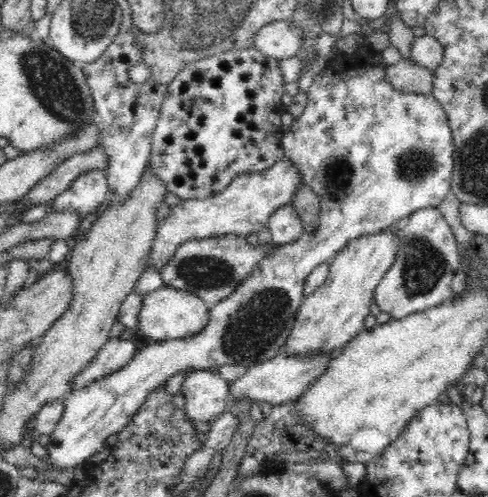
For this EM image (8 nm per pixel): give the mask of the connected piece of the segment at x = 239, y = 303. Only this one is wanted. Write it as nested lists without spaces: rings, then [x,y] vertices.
[[[363,43],[354,54],[346,55],[341,52],[337,54],[332,54],[331,59],[324,69],[322,69],[317,77],[313,78],[313,83],[307,90],[308,102],[303,114],[296,119],[292,126],[286,130],[285,134],[282,136],[282,146],[285,152],[286,158],[292,161],[294,167],[298,169],[300,173],[300,178],[302,183],[318,193],[321,202],[321,211],[319,214],[318,228],[316,232],[311,234],[303,233],[299,236],[298,240],[286,245],[280,245],[270,252],[265,260],[255,268],[254,272],[250,272],[250,276],[246,276],[242,280],[242,284],[238,284],[238,288],[226,296],[222,302],[214,305],[214,308],[210,310],[210,320],[206,324],[206,328],[202,328],[198,334],[190,336],[188,338],[180,338],[178,340],[165,340],[161,342],[151,342],[147,346],[140,348],[138,352],[132,357],[132,360],[124,366],[116,370],[116,372],[110,373],[110,376],[104,376],[100,380],[94,380],[92,384],[86,384],[84,388],[78,388],[78,390],[73,390],[68,394],[65,403],[65,409],[61,419],[58,421],[57,427],[54,432],[51,432],[50,440],[46,444],[46,452],[48,456],[46,460],[46,466],[52,466],[54,470],[70,470],[78,465],[90,463],[90,456],[96,454],[104,446],[106,438],[110,434],[118,434],[121,428],[124,428],[128,421],[135,415],[135,412],[139,410],[141,404],[145,402],[147,396],[158,387],[164,387],[168,385],[168,380],[173,378],[173,376],[178,371],[188,371],[192,369],[193,371],[203,371],[212,367],[218,367],[224,365],[242,365],[249,367],[256,364],[262,364],[262,362],[267,360],[272,360],[280,348],[286,344],[286,340],[292,327],[294,326],[296,316],[302,301],[306,296],[303,295],[303,286],[306,282],[306,277],[316,266],[320,264],[331,262],[338,252],[341,252],[342,248],[346,246],[352,239],[357,239],[362,235],[373,235],[380,231],[385,231],[386,229],[393,227],[397,220],[400,220],[402,216],[411,215],[413,212],[419,211],[422,207],[438,207],[439,204],[446,198],[446,194],[450,192],[452,179],[453,179],[453,166],[454,166],[454,139],[451,132],[451,127],[449,126],[449,119],[445,114],[443,106],[438,102],[438,99],[432,94],[414,94],[414,93],[403,93],[400,92],[386,79],[385,69],[387,65],[384,64],[384,60],[380,53],[374,52],[369,46]]]

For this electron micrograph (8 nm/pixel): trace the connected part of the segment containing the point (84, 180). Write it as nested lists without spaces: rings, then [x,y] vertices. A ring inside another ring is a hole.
[[[96,168],[80,174],[70,188],[51,200],[48,212],[64,212],[71,208],[77,212],[79,218],[83,219],[90,212],[97,210],[104,202],[106,194],[108,194],[106,175]]]

